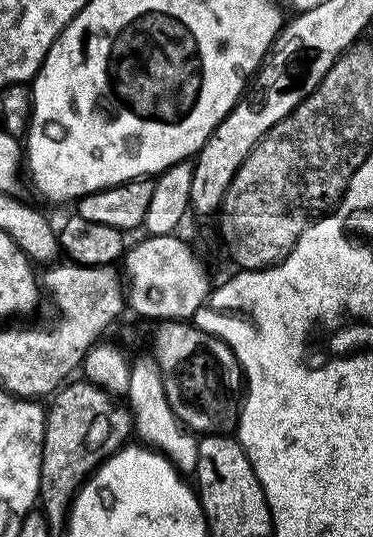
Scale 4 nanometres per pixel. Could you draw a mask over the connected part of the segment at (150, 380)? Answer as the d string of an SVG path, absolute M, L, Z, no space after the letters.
M132 367L131 388L127 391L126 399L131 409L133 421L133 432L136 437L140 436L146 447L161 453L164 458L180 473L194 473L197 466L197 446L199 440L196 433L192 432L187 425L181 423L177 414L169 406L167 395L163 389L163 377L159 375L154 367L139 368Z

